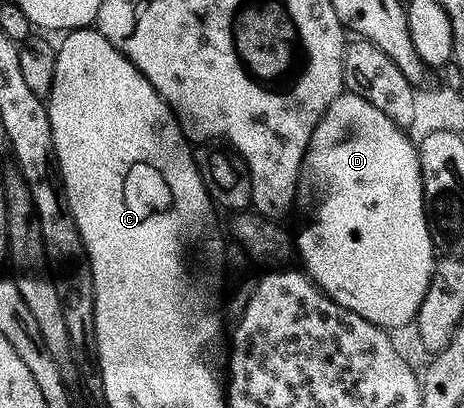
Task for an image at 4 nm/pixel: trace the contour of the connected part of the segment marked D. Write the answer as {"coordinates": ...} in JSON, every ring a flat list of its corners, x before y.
{"coordinates":[[345,90,340,93,338,98,334,98,334,102,330,102,326,114,322,114,322,118,308,143,304,164,300,167,298,204,299,207,304,207,304,221,301,222,300,229,294,232,294,248,297,253,300,251,300,260,304,263,302,265,303,271,320,291,334,302,338,302,338,306,366,318,366,322,376,324,385,330,404,328,407,324,409,327,415,321,418,310,422,306,422,298,426,298,426,290,434,267,432,232,428,228,428,215,424,213,420,154,414,140,412,144,408,135,409,133,405,129,390,122,390,118,386,118,386,114,382,114,382,110,370,106,370,102,366,102,366,98,358,98,358,94]]}

